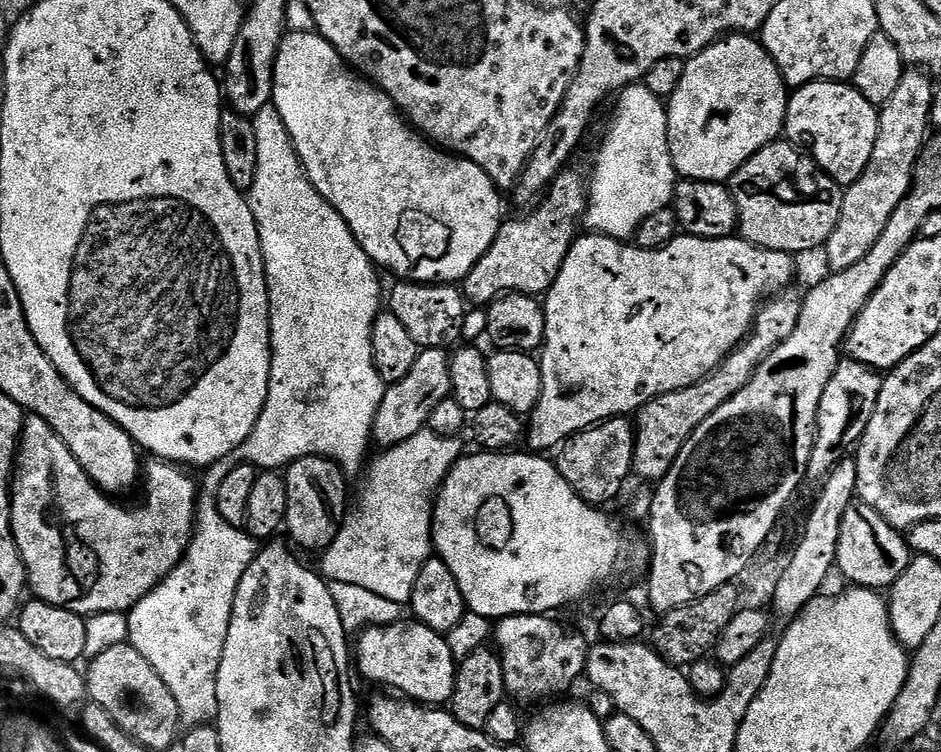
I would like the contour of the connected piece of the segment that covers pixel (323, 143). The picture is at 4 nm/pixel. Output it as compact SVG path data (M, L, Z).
M308 30L296 31L300 32L289 31L284 36L280 49L277 50L273 74L272 104L275 107L276 115L282 118L289 136L292 137L292 147L296 149L296 155L299 156L300 163L304 165L304 172L308 175L309 182L318 190L318 194L322 194L332 203L334 210L338 210L338 214L342 214L346 226L350 226L350 230L362 246L362 250L366 250L366 254L371 258L373 264L381 269L389 268L396 278L413 284L452 286L460 282L456 280L464 280L467 276L469 279L484 260L483 256L488 251L490 251L489 253L493 251L492 243L494 246L501 237L501 225L506 220L504 204L500 201L501 189L496 187L496 184L486 174L486 170L482 170L482 166L455 154L449 154L425 139L417 129L412 127L404 113L397 108L396 103L381 88L353 71L348 61L340 57L338 50L329 40L325 40L323 36L312 30L309 32L304 32Z

